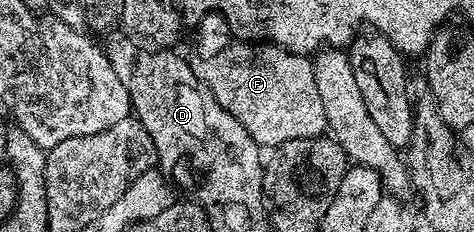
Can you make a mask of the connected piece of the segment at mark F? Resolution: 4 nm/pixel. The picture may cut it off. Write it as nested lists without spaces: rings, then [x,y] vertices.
[[[233,41],[218,56],[211,57],[210,60],[198,58],[192,66],[202,84],[207,88],[212,102],[227,113],[231,113],[231,117],[235,117],[235,121],[239,121],[239,125],[243,125],[250,137],[263,149],[276,149],[280,143],[326,134],[327,128],[325,125],[325,114],[323,113],[323,100],[319,97],[319,88],[315,85],[315,69],[313,68],[313,61],[310,56],[296,55],[294,51],[288,51],[286,47],[280,47],[279,44],[268,41]]]

